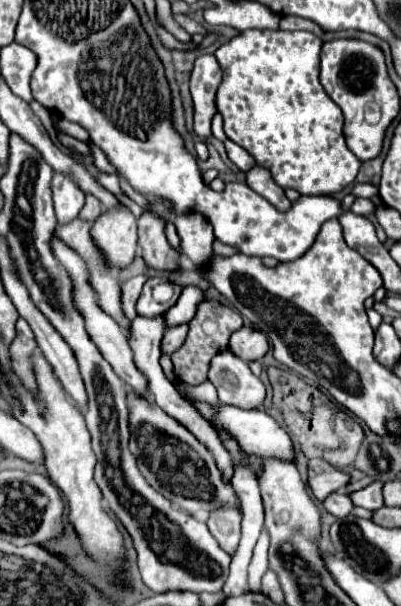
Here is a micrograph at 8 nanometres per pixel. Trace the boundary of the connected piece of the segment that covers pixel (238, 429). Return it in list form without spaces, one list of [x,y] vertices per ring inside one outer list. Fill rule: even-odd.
[[[218,406],[216,422],[220,426],[224,426],[228,432],[232,432],[236,442],[242,446],[242,450],[252,454],[252,456],[276,458],[276,460],[284,460],[284,462],[296,462],[294,444],[292,444],[288,432],[272,416],[268,416],[266,412],[262,412],[262,410],[244,410],[244,408],[236,408],[236,406]]]

